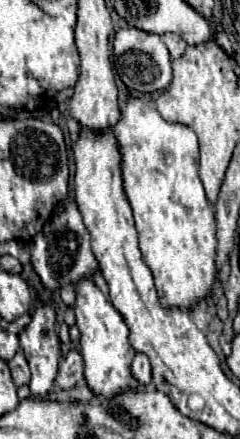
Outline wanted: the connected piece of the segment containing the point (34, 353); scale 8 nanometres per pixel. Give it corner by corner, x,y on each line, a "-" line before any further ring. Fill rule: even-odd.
42,304
32,312
30,324
18,334
30,370
30,390
34,396
48,396
54,386
60,362
60,338
56,334
56,312
50,304

